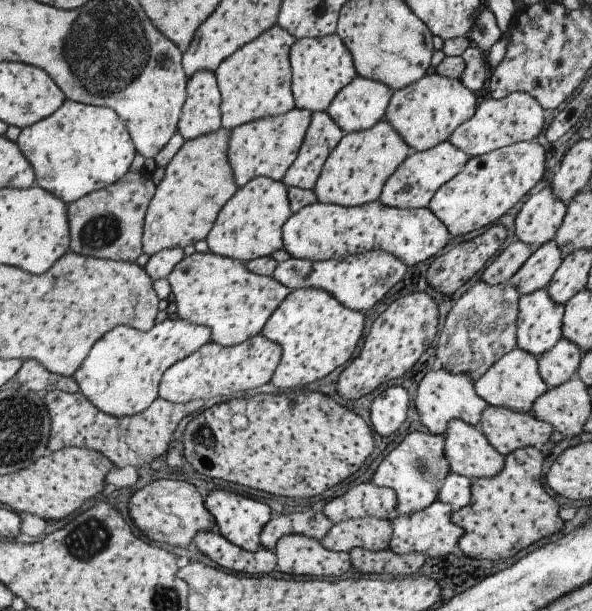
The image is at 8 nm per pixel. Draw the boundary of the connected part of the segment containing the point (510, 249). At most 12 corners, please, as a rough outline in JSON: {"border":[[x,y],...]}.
{"border":[[522,241],[490,262],[481,280],[508,283],[533,253]]}

